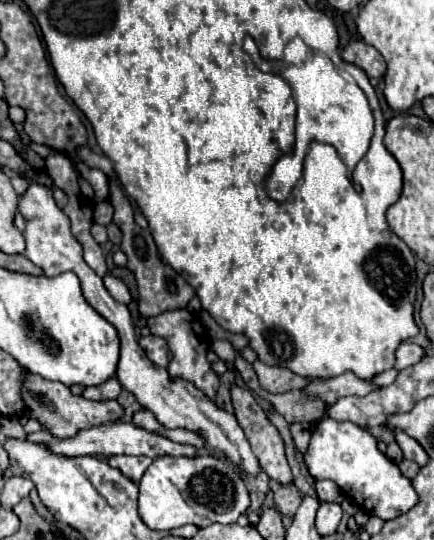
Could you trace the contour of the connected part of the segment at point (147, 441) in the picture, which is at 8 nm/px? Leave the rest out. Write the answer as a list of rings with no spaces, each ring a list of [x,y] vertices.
[[[112,422],[112,424],[102,424],[102,426],[94,426],[88,428],[84,432],[78,432],[78,436],[74,438],[66,438],[60,440],[58,444],[50,446],[50,450],[64,454],[64,456],[94,456],[94,454],[102,454],[102,456],[116,456],[116,454],[134,454],[134,456],[148,456],[148,458],[158,458],[158,456],[186,456],[186,458],[194,458],[198,456],[198,448],[192,444],[178,444],[172,442],[170,438],[158,434],[158,432],[150,432],[138,424],[132,422]]]

